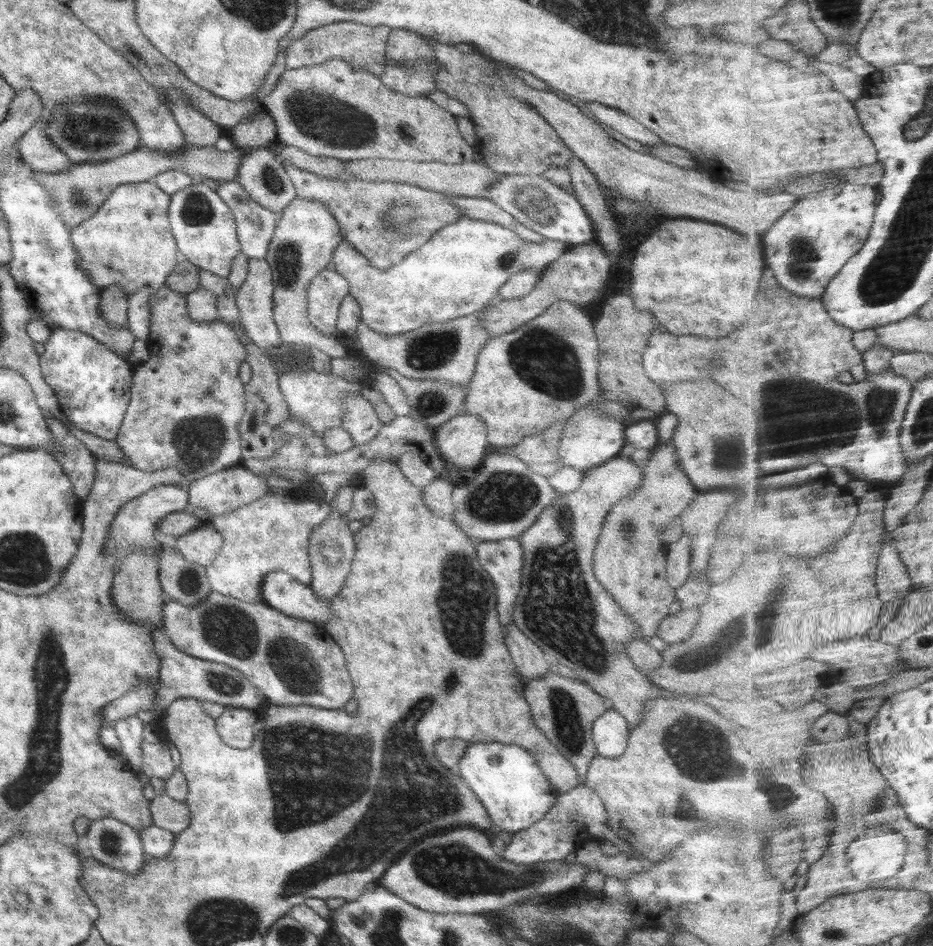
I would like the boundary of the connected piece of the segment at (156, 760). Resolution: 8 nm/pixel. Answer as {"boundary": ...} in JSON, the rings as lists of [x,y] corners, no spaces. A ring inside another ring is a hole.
{"boundary":[[[143,740],[141,742],[143,750],[143,773],[150,778],[160,778],[166,780],[175,771],[172,762],[170,749],[165,742],[157,740],[154,743]]]}

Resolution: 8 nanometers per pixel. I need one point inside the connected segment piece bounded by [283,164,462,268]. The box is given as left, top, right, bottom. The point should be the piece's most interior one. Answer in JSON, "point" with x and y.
{"point":[384,221]}

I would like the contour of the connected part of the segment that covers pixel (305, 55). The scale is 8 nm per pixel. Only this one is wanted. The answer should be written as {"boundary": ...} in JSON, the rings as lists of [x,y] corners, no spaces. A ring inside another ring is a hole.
{"boundary":[[[351,20],[328,24],[294,39],[286,48],[284,62],[286,62],[286,68],[292,69],[324,64],[332,58],[341,58],[354,68],[363,68],[381,78],[387,62],[385,48],[390,31],[391,28],[386,25],[366,26]]]}

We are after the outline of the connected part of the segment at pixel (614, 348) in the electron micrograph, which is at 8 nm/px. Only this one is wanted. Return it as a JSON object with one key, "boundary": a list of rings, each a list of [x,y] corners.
{"boundary":[[[626,294],[605,296],[600,316],[593,324],[599,350],[598,382],[603,396],[612,402],[628,400],[625,404],[634,409],[649,408],[654,411],[655,418],[668,410],[662,388],[644,371],[643,352],[657,325],[655,316],[636,308],[633,298]]]}

